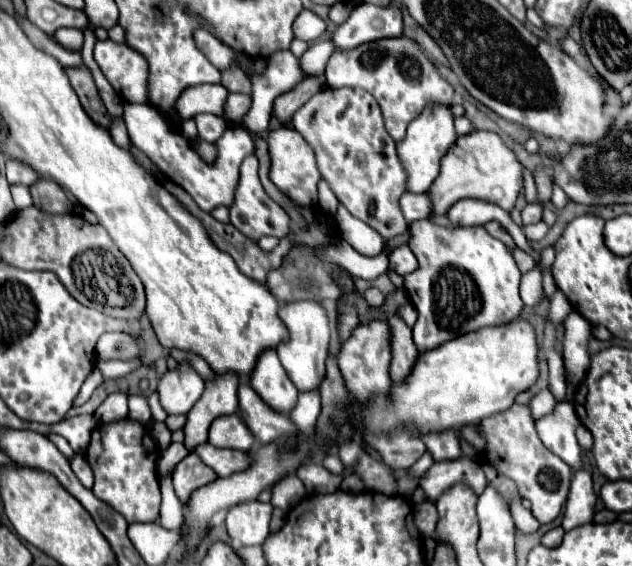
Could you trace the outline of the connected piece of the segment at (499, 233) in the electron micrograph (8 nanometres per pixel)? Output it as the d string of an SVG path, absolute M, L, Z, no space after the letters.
M488 222L486 226L486 232L490 232L490 236L494 236L496 240L502 240L510 250L514 250L516 248L516 244L514 244L514 240L512 240L512 236L498 224L498 222Z

